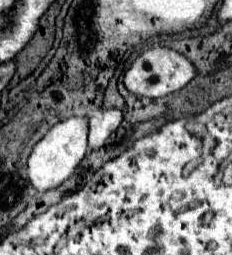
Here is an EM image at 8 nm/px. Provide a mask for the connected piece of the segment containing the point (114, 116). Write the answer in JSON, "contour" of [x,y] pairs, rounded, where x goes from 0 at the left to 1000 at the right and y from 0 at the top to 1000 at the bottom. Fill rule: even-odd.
{"contour":[[[453,427],[435,459],[401,459],[384,482],[384,584],[427,584],[461,553],[461,537],[513,498],[530,467],[522,427]]]}

